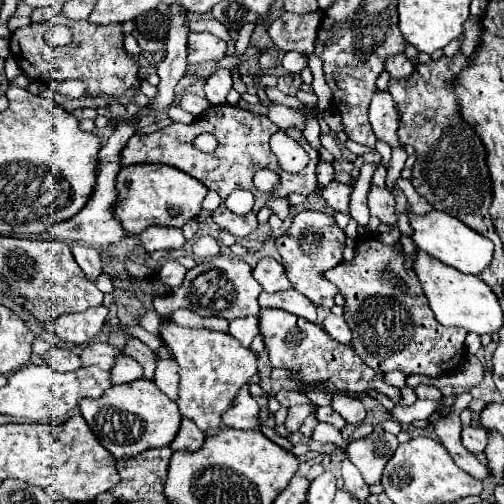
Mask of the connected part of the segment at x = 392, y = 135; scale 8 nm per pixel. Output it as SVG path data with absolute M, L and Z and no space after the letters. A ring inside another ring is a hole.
M377 91L369 107L369 121L377 139L387 141L391 147L399 147L399 109L395 107L389 91Z

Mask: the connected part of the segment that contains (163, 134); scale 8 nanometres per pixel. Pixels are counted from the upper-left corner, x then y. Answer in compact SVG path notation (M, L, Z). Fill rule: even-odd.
M215 105L211 107L209 111L205 111L197 121L193 121L191 125L183 125L183 123L171 123L169 127L161 129L161 131L155 131L155 133L149 133L149 135L139 135L135 133L125 149L123 149L123 163L121 167L129 167L129 165L141 165L141 163L165 163L165 165L173 165L181 171L185 171L187 175L199 179L201 183L205 183L209 189L217 191L221 195L221 199L225 201L229 197L231 191L235 189L249 189L253 195L255 195L255 205L251 209L251 213L247 215L235 215L227 209L225 203L221 203L215 211L213 211L213 219L215 223L229 231L231 235L235 237L247 237L251 231L255 231L257 227L257 211L265 205L265 201L269 197L287 197L289 193L303 193L303 195L309 195L315 187L317 187L317 177L315 177L315 165L319 161L319 151L315 151L307 139L303 137L303 133L295 127L289 127L287 129L287 135L291 135L297 143L301 143L301 147L307 151L309 155L309 165L301 171L301 173L285 173L279 165L277 165L277 157L273 155L273 151L269 149L269 139L273 133L277 133L279 127L269 121L267 115L261 115L261 113L255 113L255 111L249 111L249 109L241 109L241 107L235 107L235 105ZM199 133L213 133L219 141L215 153L201 153L193 147L193 139L199 135ZM259 169L271 169L279 175L279 185L269 191L269 193L263 193L259 191L255 185L253 185L253 175L259 171Z

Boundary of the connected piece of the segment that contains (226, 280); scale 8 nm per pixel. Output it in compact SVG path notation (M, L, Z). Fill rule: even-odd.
M217 255L217 257L213 257L213 261L205 261L193 269L189 269L181 287L169 297L155 299L153 307L163 319L169 319L169 315L175 309L185 307L191 311L199 311L201 315L217 315L227 321L233 321L237 317L249 317L249 315L259 313L257 297L261 291L263 289L259 287L259 283L251 275L251 267L243 259Z

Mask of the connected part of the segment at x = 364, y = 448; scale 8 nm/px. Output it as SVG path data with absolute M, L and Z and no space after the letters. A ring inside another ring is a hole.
M373 431L367 437L353 439L347 445L347 451L353 465L361 471L365 483L373 485L373 483L379 483L383 467L393 457L397 447L399 447L397 435L387 431L379 431L379 433Z

